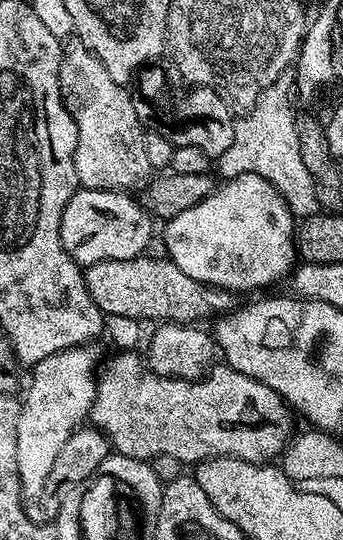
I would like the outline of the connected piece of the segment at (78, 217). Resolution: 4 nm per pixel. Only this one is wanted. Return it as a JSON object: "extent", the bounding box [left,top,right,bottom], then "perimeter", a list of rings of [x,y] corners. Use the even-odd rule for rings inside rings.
{"extent":[59,187,153,267],"perimeter":[[[80,187],[75,190],[61,215],[59,234],[65,251],[79,266],[86,267],[109,259],[132,261],[148,252],[147,244],[151,241],[153,217],[129,194],[130,192],[114,189]]]}

